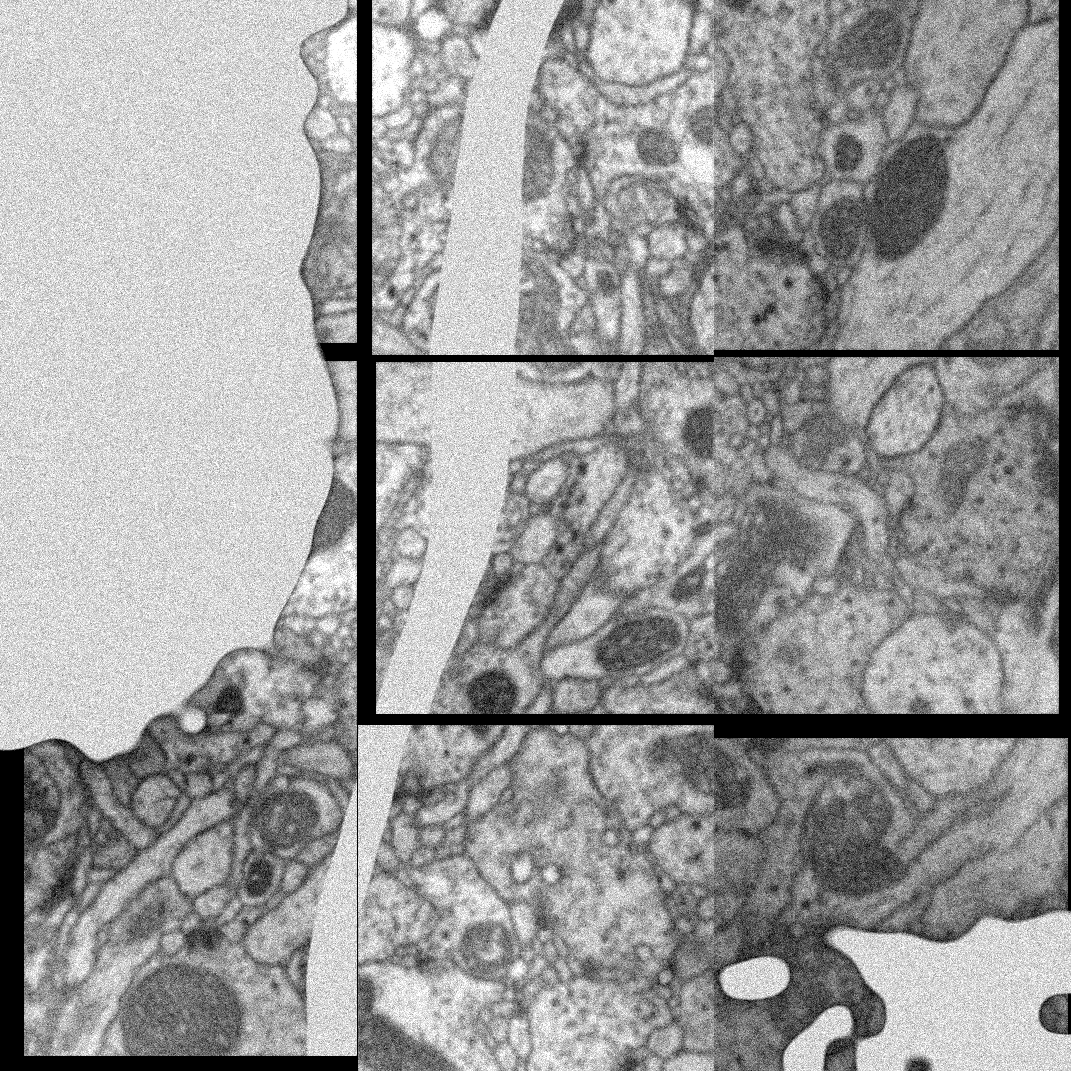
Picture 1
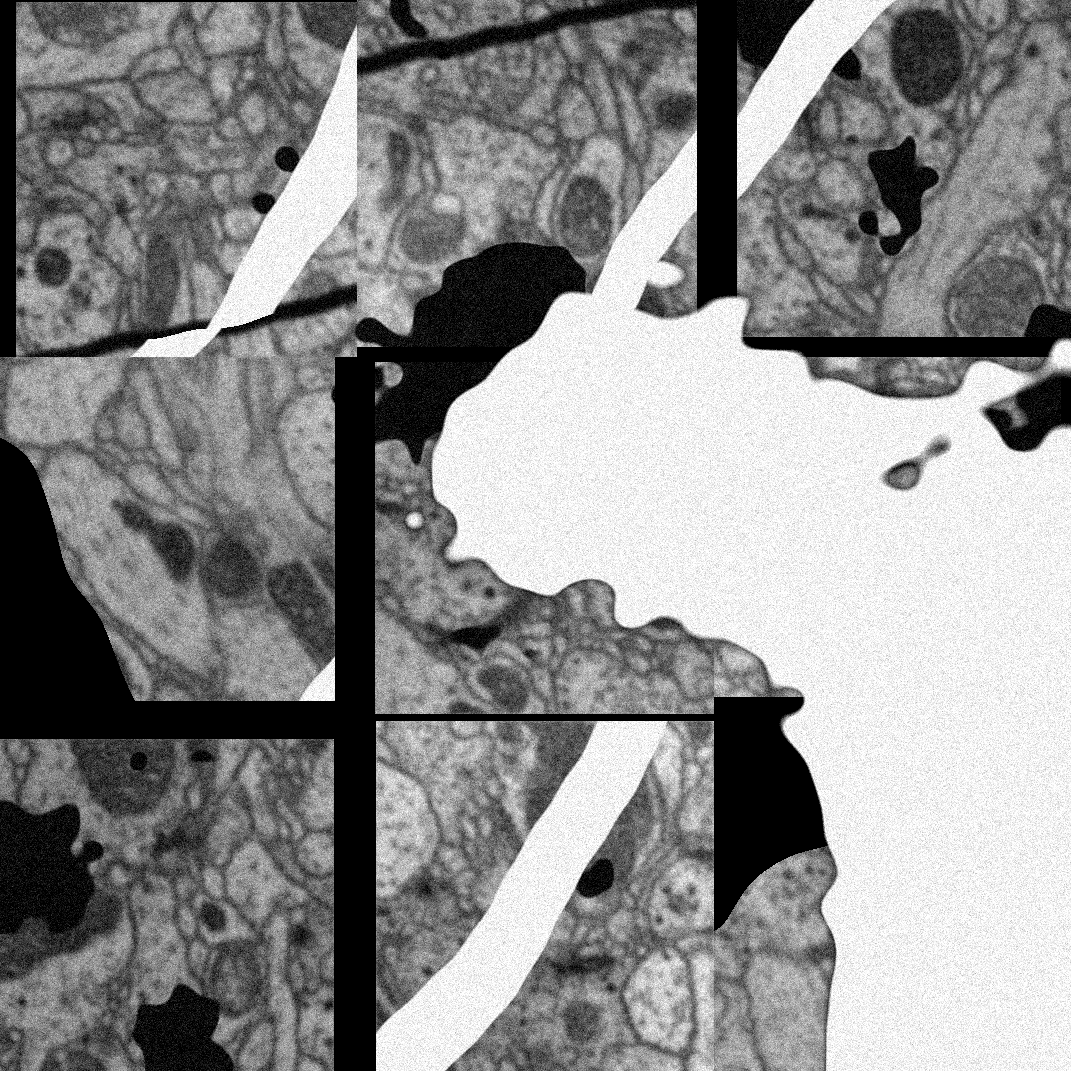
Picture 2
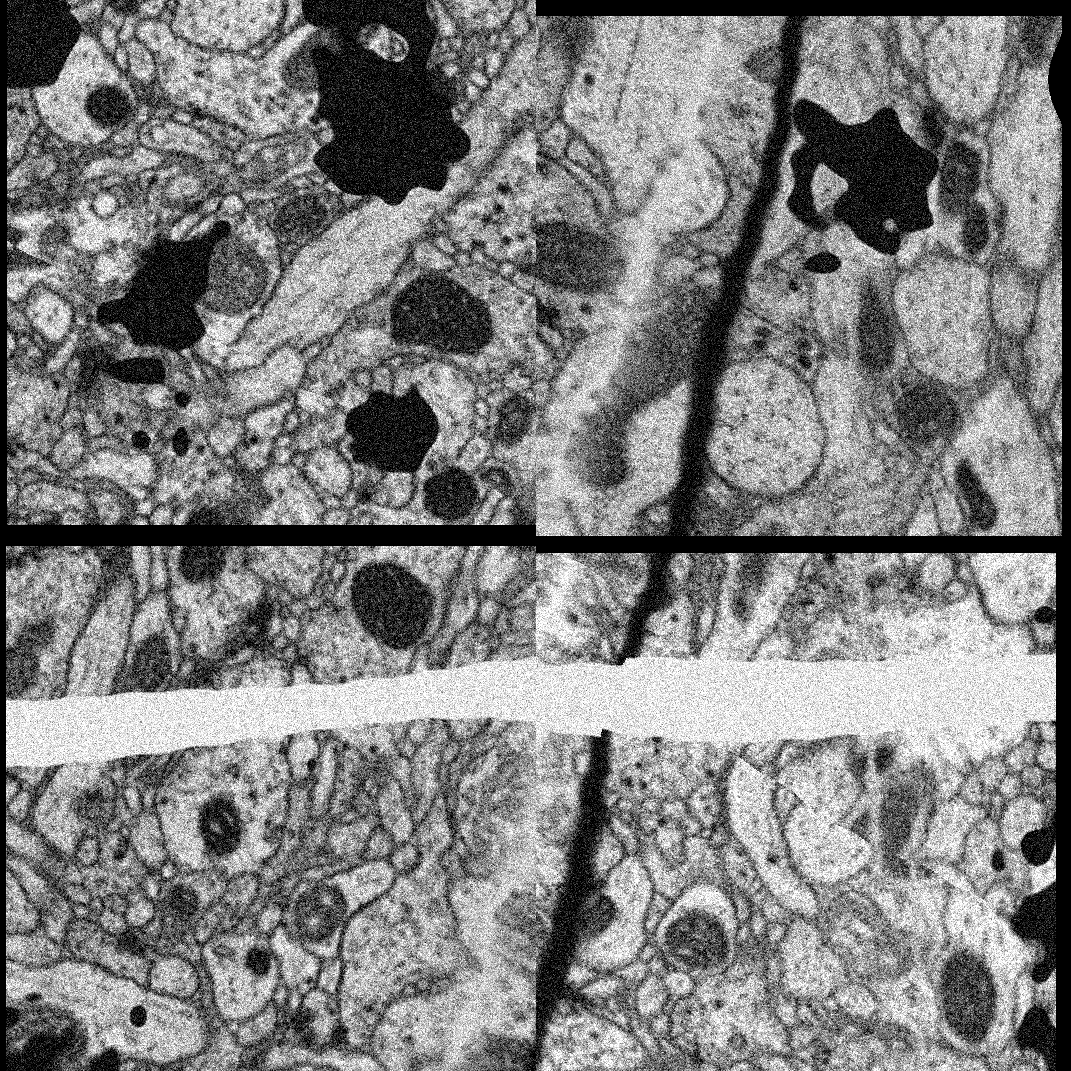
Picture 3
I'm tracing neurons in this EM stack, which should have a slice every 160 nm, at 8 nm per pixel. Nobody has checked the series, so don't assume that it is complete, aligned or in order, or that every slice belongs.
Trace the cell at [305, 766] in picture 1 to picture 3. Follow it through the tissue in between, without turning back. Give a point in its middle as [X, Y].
[342, 839]

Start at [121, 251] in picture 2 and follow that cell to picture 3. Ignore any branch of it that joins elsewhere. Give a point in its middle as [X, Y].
[145, 834]

